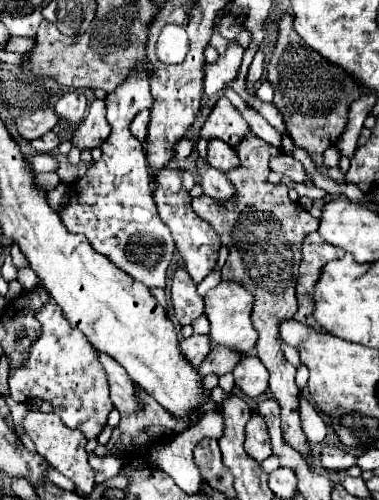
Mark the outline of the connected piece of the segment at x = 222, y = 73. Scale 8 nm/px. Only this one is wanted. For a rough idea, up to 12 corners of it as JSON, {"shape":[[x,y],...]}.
{"shape":[[230,41],[216,63],[204,65],[204,93],[236,81],[244,49]]}

